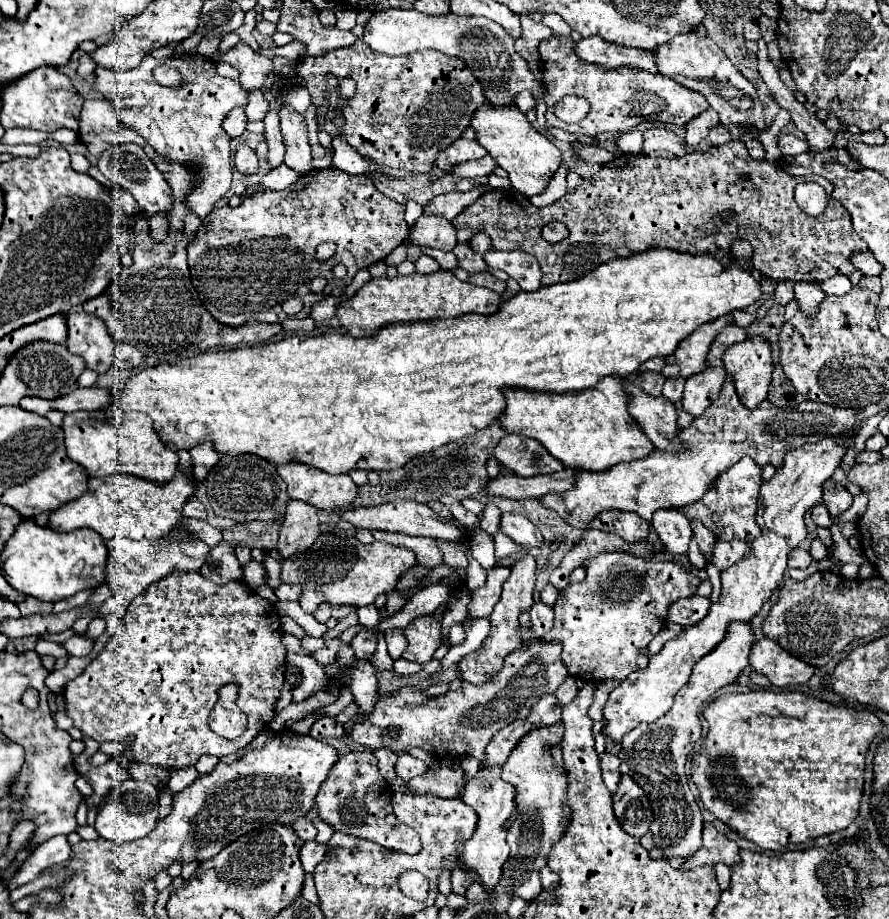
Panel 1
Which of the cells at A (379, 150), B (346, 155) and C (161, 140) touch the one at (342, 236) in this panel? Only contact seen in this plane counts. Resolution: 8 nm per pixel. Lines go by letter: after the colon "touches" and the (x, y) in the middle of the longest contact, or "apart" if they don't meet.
A: apart
B: touches (347, 172)
C: touches (208, 213)

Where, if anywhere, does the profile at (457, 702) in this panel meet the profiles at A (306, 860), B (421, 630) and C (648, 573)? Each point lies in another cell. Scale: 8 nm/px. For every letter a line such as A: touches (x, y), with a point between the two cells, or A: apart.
A: apart
B: apart
C: touches (560, 653)

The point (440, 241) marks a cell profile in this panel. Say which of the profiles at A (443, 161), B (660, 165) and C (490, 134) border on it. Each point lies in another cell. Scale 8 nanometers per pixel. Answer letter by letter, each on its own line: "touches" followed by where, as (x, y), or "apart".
A: apart
B: touches (455, 230)
C: apart

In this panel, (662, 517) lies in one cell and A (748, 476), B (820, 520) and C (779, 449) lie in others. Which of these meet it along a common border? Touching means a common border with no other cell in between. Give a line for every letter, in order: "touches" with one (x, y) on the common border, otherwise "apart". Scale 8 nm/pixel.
A: touches (685, 515)
B: apart
C: touches (662, 509)

